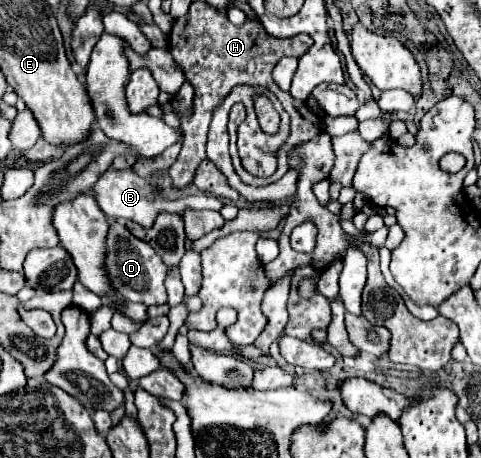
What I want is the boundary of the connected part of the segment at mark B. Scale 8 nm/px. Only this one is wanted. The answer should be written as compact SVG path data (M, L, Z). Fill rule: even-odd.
M109 169L105 175L99 177L99 183L95 183L95 199L101 207L101 211L109 217L109 219L129 219L129 221L135 221L139 223L141 227L149 229L155 221L155 217L163 211L167 213L179 213L183 214L185 209L193 210L215 210L220 211L223 207L223 203L215 196L211 195L193 195L179 200L170 201L163 199L157 189L143 177L139 177L135 171L127 169L127 171L115 171L115 169Z

